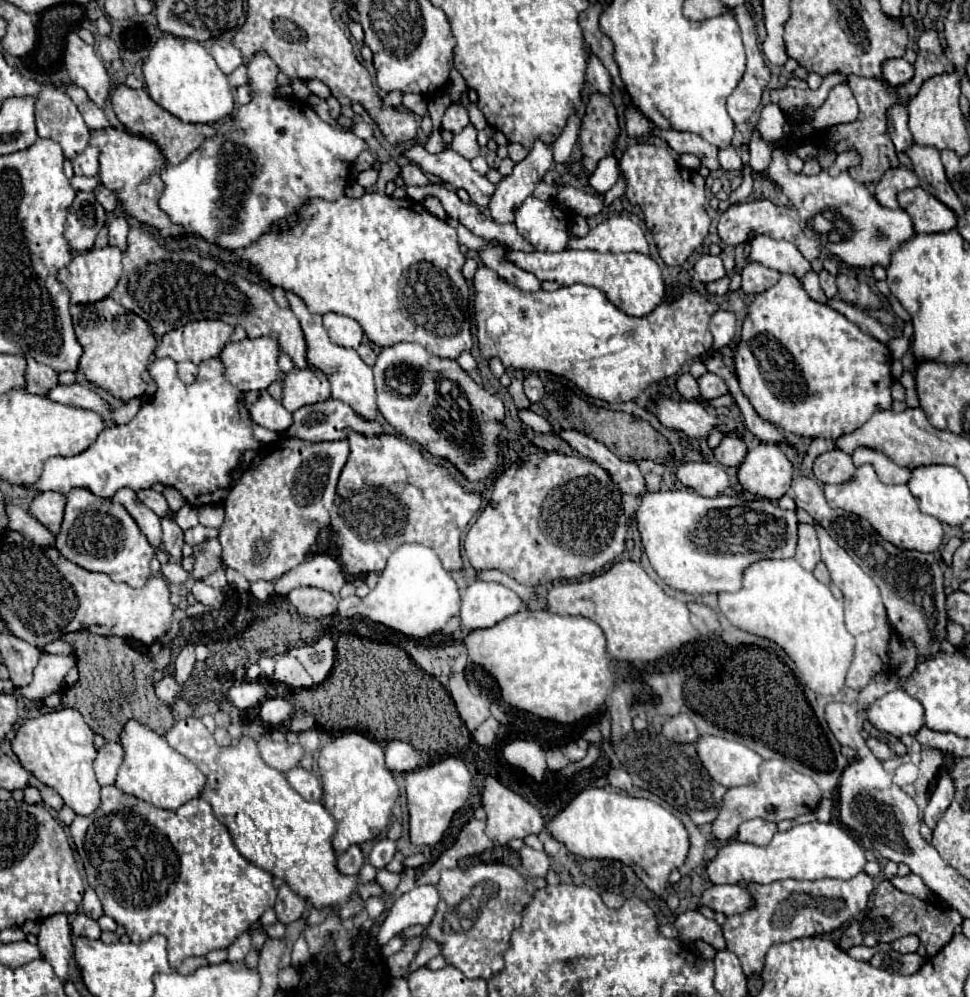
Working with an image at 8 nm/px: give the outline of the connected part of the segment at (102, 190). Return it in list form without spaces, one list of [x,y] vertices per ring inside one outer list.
[[[97,186],[97,190],[93,190],[93,194],[95,194],[95,198],[101,202],[101,206],[107,210],[107,212],[113,212],[115,210],[115,206],[117,206],[117,198],[115,198],[115,194],[111,192],[111,190],[107,190],[105,186]]]

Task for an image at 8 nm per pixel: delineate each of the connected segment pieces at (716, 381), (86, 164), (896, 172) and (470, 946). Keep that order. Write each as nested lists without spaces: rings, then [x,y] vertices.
[[[711,372],[703,374],[697,380],[697,384],[699,384],[699,390],[701,390],[701,406],[705,406],[705,408],[709,406],[711,400],[715,400],[715,398],[719,398],[719,396],[723,396],[727,392],[725,380],[715,376],[715,374],[711,374]]]
[[[87,146],[73,160],[73,170],[77,176],[97,176],[97,172],[99,172],[99,150],[93,146]]]
[[[889,168],[875,186],[875,198],[881,206],[897,210],[899,208],[897,194],[901,190],[915,188],[915,186],[919,186],[919,178],[915,176],[915,172],[907,168]]]
[[[477,864],[465,870],[443,870],[437,888],[441,902],[423,936],[439,942],[447,964],[459,968],[467,978],[483,976],[489,980],[493,974],[499,974],[505,968],[503,952],[509,948],[509,936],[515,928],[521,928],[521,912],[533,900],[537,888],[507,864]]]

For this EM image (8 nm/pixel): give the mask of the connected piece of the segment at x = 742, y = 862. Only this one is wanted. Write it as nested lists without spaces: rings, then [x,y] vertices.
[[[811,822],[795,824],[787,832],[777,832],[769,846],[755,846],[739,840],[731,840],[721,846],[717,856],[707,866],[707,874],[713,884],[739,884],[739,882],[757,882],[771,884],[775,880],[793,878],[793,880],[821,880],[821,878],[841,878],[849,880],[855,874],[863,872],[867,864],[865,848],[855,840],[847,828],[835,824]]]

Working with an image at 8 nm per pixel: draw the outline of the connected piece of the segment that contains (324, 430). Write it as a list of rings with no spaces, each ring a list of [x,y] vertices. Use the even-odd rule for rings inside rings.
[[[329,398],[325,402],[317,402],[295,410],[293,426],[283,436],[301,438],[307,442],[343,440],[345,428],[353,428],[355,432],[365,436],[383,432],[383,426],[379,422],[367,422],[361,416],[357,416],[345,402]]]

